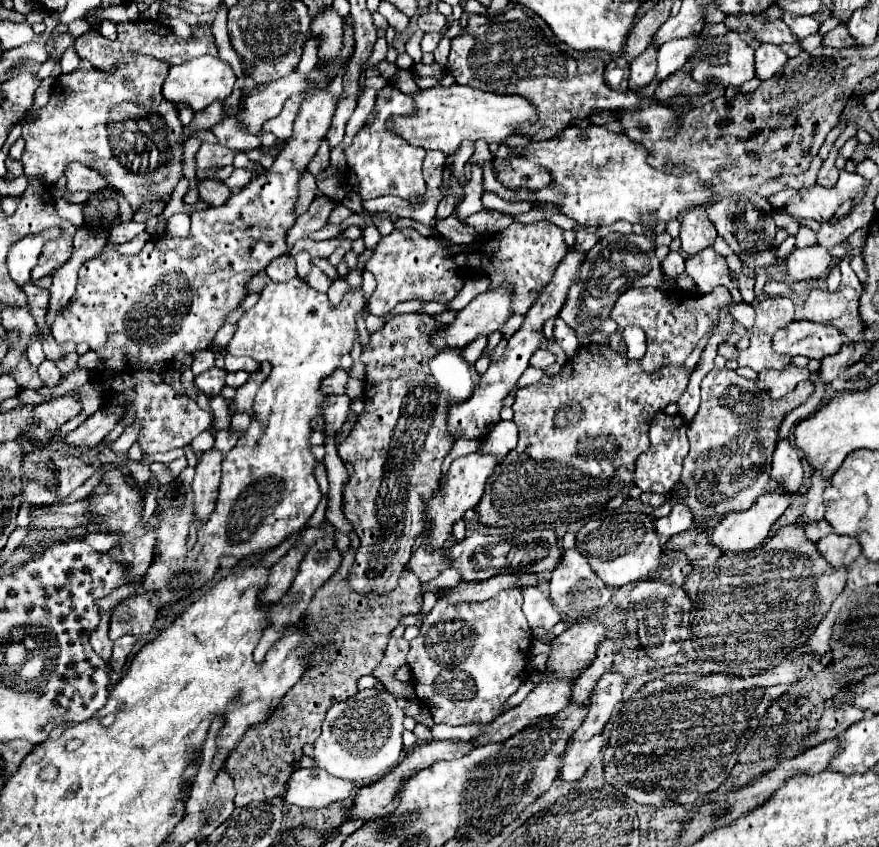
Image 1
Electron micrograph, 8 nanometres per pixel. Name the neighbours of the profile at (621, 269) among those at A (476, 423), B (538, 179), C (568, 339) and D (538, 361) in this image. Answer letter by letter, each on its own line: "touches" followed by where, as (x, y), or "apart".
A: touches (570, 284)
B: apart
C: touches (569, 326)
D: apart

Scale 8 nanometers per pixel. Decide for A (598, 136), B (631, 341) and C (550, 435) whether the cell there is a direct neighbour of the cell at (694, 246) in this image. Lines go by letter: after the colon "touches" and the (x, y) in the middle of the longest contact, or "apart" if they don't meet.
A: touches (691, 209)
B: apart
C: apart

